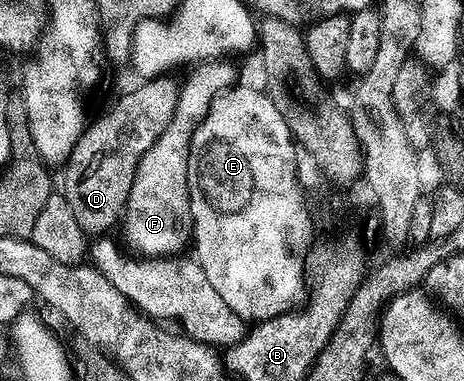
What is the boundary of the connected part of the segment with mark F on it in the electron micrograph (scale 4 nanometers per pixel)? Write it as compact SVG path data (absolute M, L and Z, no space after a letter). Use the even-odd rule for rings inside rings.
M225 58L199 62L185 80L181 80L178 100L168 127L144 152L130 185L126 210L120 220L120 232L131 252L142 257L174 257L187 250L192 239L194 222L190 216L188 197L188 157L194 130L206 118L217 95L235 86L234 67ZM138 251L138 252L136 252Z

